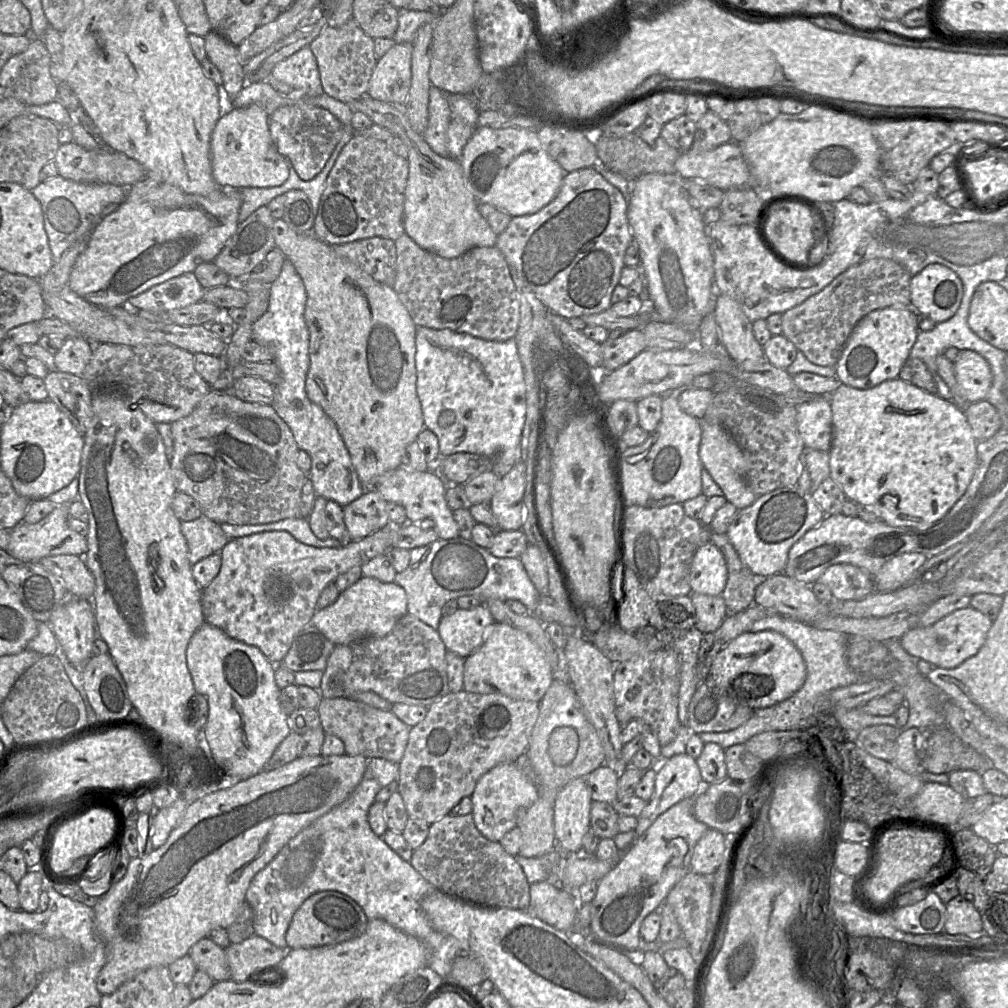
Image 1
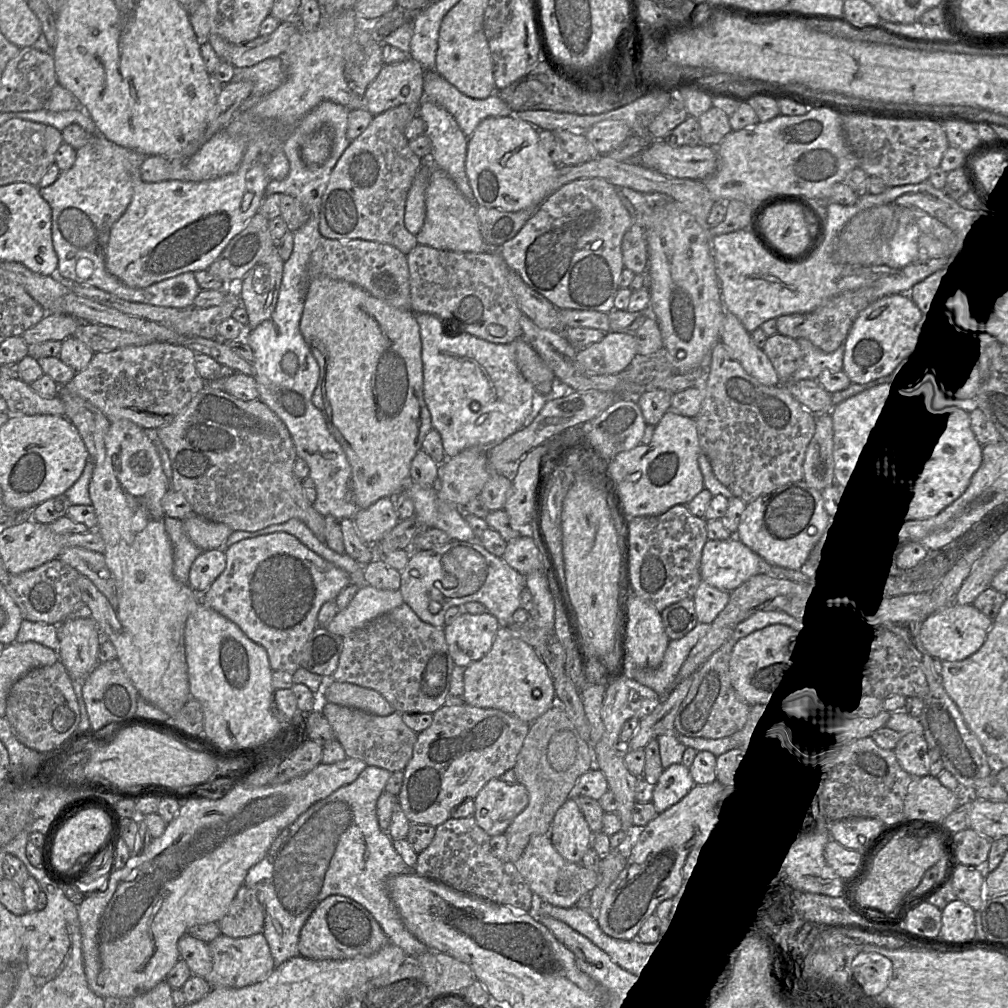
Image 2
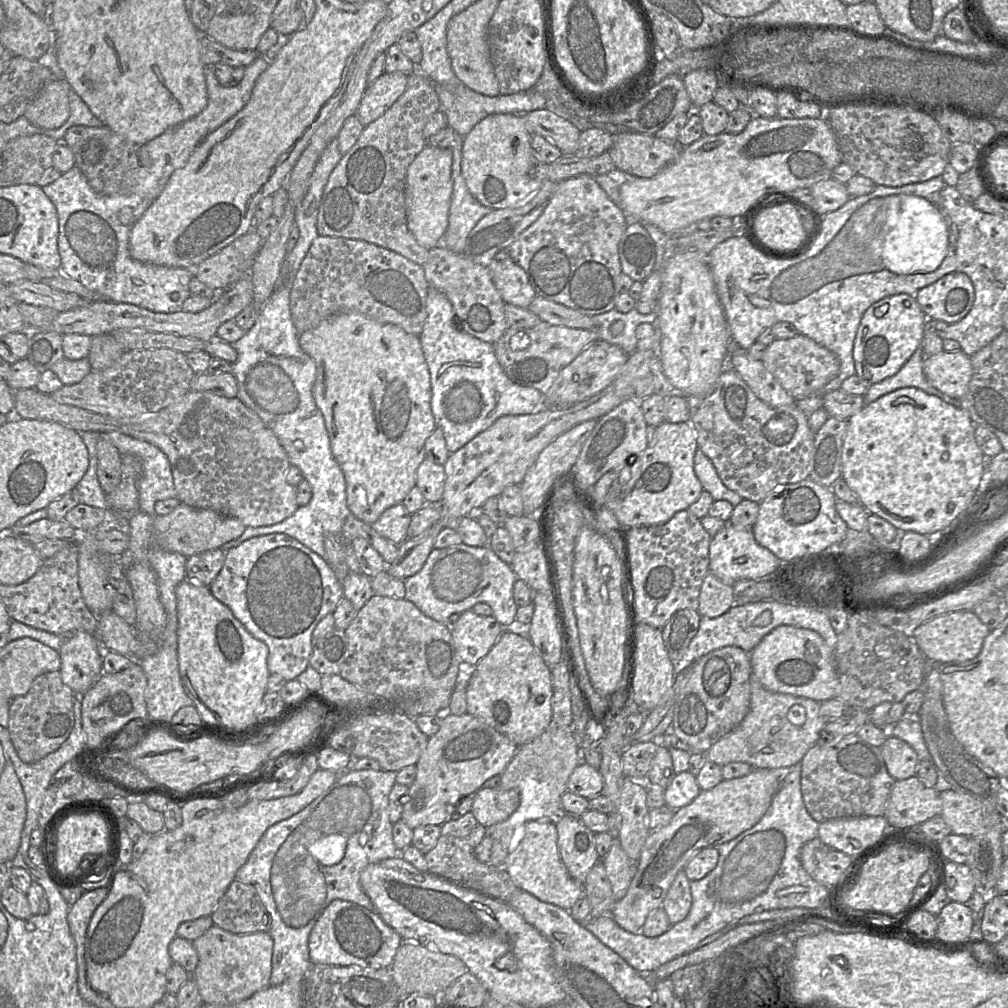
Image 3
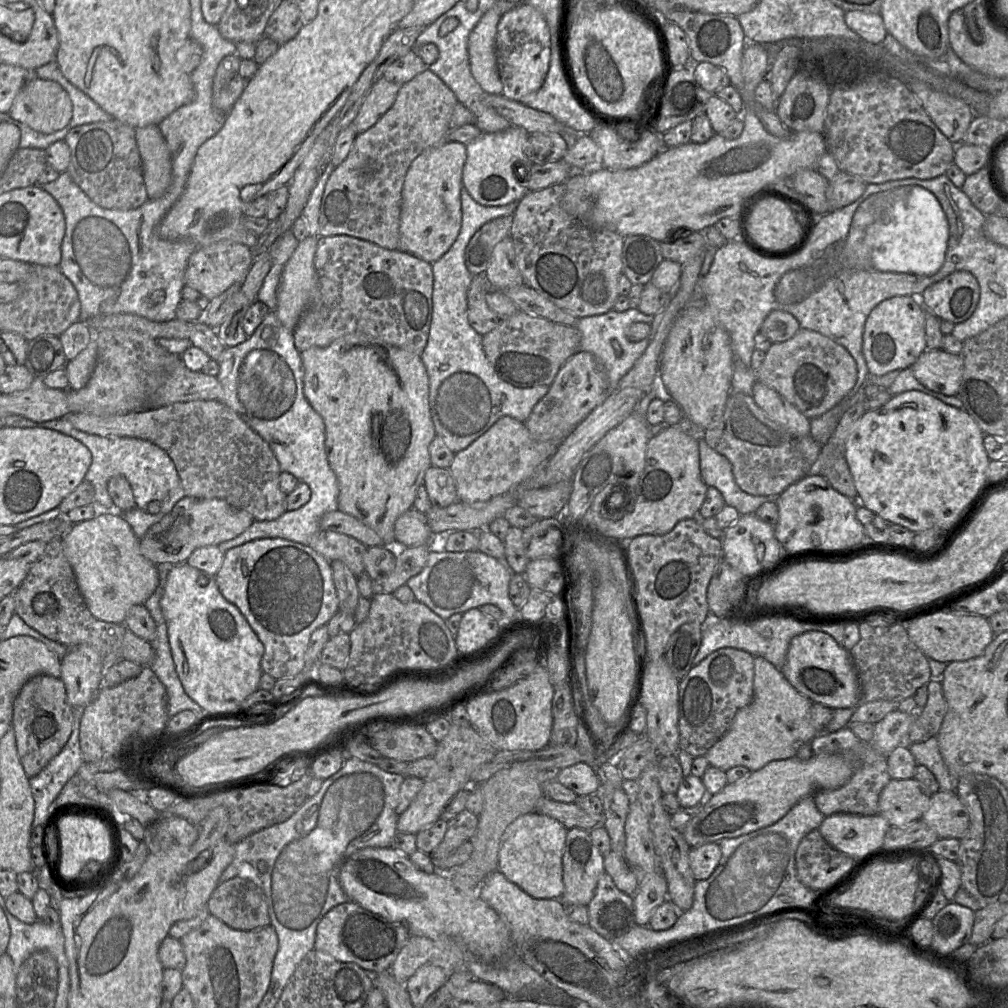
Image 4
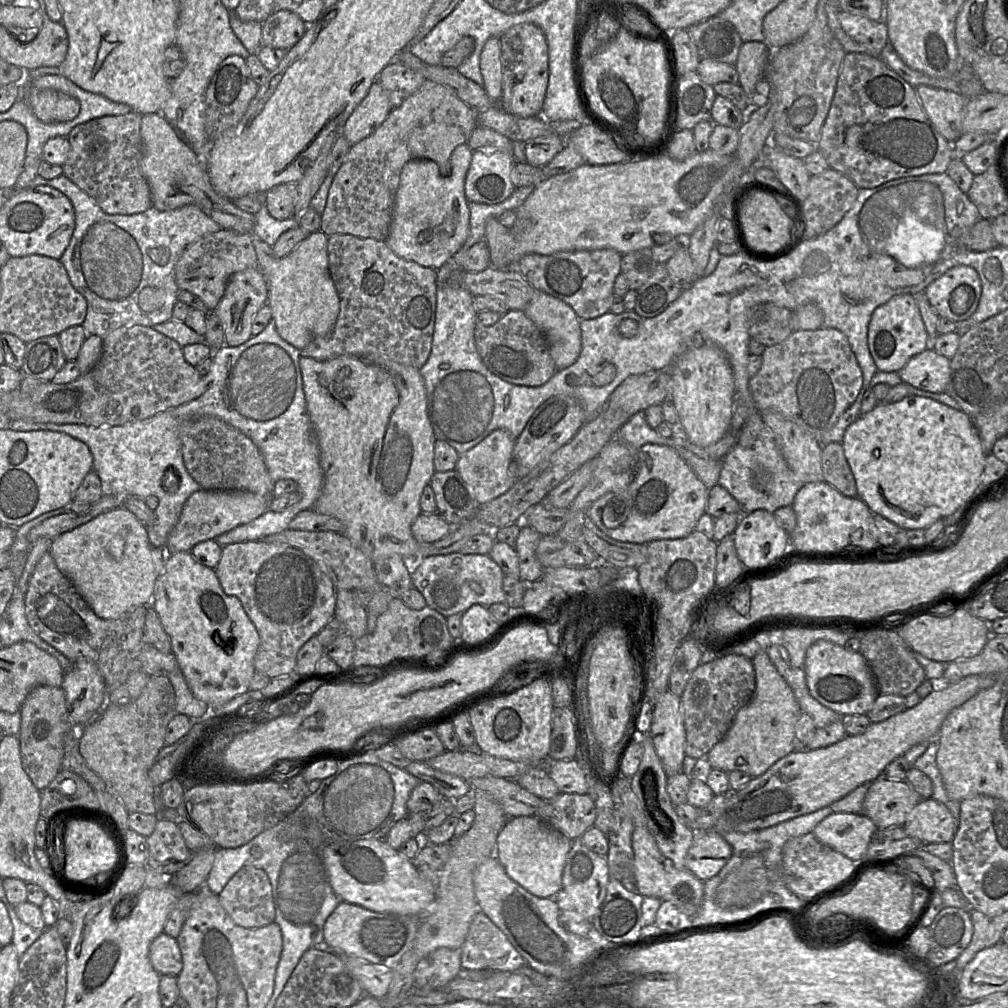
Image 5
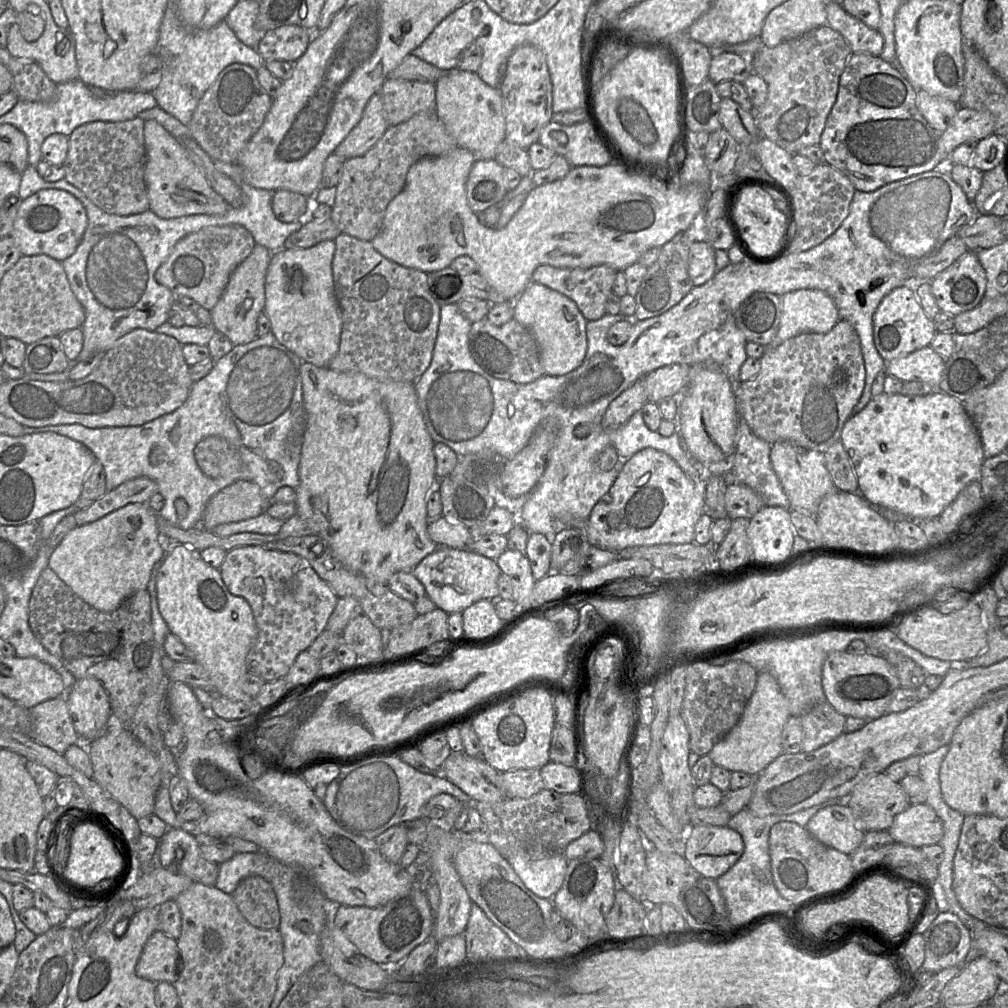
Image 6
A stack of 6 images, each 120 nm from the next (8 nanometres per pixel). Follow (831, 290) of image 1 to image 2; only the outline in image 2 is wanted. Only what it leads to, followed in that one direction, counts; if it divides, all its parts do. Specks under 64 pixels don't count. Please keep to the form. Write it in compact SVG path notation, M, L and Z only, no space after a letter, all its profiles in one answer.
M873 287L842 291L810 312L777 317L778 333L795 339L805 338L826 353L834 352L845 341L859 313L879 298L878 289Z

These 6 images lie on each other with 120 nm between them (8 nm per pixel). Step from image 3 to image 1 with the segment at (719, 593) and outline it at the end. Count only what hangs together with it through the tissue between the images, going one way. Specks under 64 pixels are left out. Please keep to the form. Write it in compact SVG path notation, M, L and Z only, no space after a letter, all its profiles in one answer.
M692 592L690 597L696 612L695 627L703 634L716 631L727 616L727 606L722 595Z

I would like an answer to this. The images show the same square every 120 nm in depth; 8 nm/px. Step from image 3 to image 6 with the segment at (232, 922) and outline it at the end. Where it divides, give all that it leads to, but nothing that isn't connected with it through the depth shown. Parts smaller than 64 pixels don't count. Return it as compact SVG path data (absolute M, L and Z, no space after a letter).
M248 876L239 882L231 895L242 916L252 926L264 930L279 928L277 897L265 878Z

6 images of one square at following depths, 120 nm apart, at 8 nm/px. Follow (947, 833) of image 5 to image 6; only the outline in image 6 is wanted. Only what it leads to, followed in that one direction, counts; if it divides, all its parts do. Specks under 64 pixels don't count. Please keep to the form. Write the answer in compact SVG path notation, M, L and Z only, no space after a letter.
M926 803L910 805L887 831L895 843L914 848L938 844L943 837L942 822Z

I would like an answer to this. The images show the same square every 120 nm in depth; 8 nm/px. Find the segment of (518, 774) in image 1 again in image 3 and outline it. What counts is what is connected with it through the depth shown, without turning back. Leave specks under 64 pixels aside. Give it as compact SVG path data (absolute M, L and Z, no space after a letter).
M480 788L474 795L471 812L479 823L490 828L509 818L519 804L518 789Z

